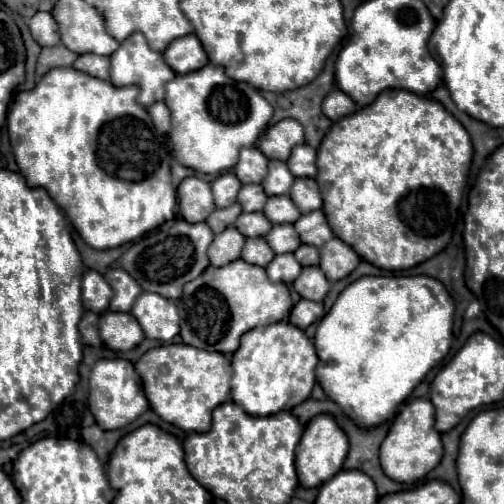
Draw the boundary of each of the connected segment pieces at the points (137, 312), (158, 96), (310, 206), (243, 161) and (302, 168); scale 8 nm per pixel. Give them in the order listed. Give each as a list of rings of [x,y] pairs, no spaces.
[[[142,293],[132,307],[132,315],[140,323],[148,339],[170,341],[180,333],[178,307],[174,301],[156,293]]]
[[[132,33],[120,47],[118,51],[110,57],[112,67],[110,67],[110,83],[114,87],[126,87],[126,85],[136,85],[140,89],[138,93],[138,103],[142,107],[148,107],[156,101],[164,101],[164,87],[168,81],[172,81],[176,77],[176,73],[164,63],[162,53],[156,53],[148,47],[144,35],[140,33]]]
[[[296,179],[290,191],[290,199],[302,213],[322,209],[322,197],[316,179]]]
[[[248,147],[240,151],[240,161],[236,163],[234,173],[240,179],[240,183],[262,183],[266,175],[266,167],[268,167],[268,159],[260,155],[260,149]]]
[[[302,143],[286,161],[294,177],[316,177],[316,149]]]

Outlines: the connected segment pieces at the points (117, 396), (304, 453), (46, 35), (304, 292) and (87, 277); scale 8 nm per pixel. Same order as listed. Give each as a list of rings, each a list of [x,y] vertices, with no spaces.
[[[100,359],[90,371],[88,407],[98,427],[104,431],[126,427],[128,423],[138,419],[148,409],[148,401],[144,399],[144,391],[140,387],[140,375],[136,375],[134,365],[126,359]]]
[[[318,415],[314,417],[306,429],[304,435],[296,447],[296,473],[302,487],[320,487],[324,481],[328,481],[332,475],[336,475],[342,469],[342,463],[348,453],[348,439],[344,431],[336,425],[336,421],[330,415]]]
[[[38,11],[30,21],[28,21],[30,33],[36,39],[38,45],[42,47],[54,47],[60,43],[60,33],[58,33],[58,23],[48,11]]]
[[[304,267],[292,287],[300,293],[302,299],[322,301],[330,289],[330,283],[326,275],[320,271],[320,267]]]
[[[86,271],[82,279],[82,303],[88,311],[104,313],[112,299],[112,289],[98,271]]]

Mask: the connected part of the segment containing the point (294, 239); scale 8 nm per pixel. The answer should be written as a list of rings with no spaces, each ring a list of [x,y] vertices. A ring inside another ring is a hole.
[[[288,223],[274,225],[264,239],[272,247],[272,251],[276,251],[276,255],[294,253],[300,247],[300,237],[296,235],[294,225],[288,225]]]

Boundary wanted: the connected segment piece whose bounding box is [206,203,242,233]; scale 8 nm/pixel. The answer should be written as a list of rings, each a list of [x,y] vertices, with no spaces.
[[[234,203],[232,207],[216,209],[216,211],[206,219],[206,223],[208,223],[208,227],[210,227],[214,233],[220,233],[220,231],[224,231],[226,227],[232,227],[240,213],[242,213],[240,203]]]

